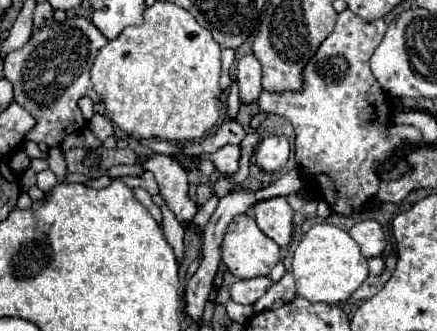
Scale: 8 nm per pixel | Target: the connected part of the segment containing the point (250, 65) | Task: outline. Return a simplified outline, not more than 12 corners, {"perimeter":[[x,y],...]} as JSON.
{"perimeter":[[254,54],[238,60],[240,102],[258,100],[260,62]]}

